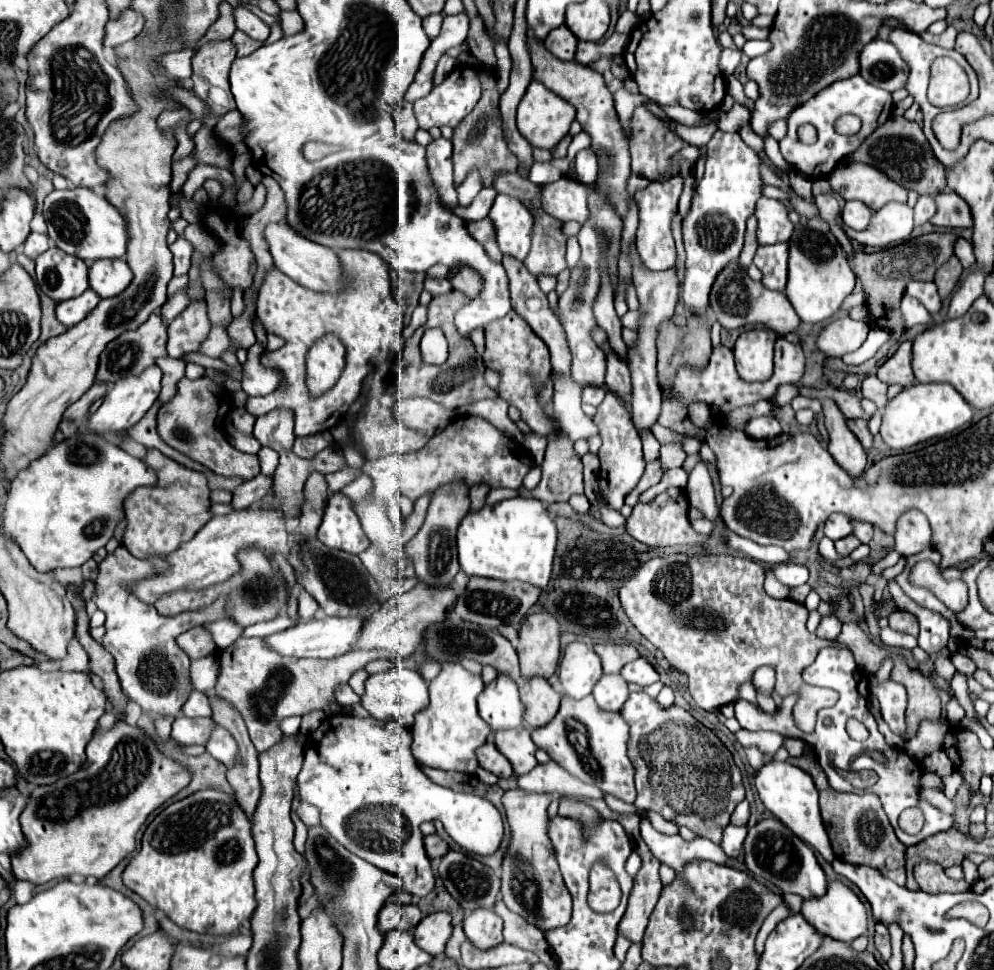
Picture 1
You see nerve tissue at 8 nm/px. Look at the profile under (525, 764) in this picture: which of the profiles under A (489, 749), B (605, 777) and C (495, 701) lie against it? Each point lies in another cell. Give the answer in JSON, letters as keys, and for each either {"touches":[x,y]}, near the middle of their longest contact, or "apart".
{"A":{"touches":[503,756]},"B":{"touches":[531,739]},"C":{"touches":[509,728]}}

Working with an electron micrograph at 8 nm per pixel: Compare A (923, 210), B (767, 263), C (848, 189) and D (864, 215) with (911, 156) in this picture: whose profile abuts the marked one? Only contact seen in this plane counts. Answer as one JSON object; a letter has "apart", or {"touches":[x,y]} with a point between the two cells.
{"A":{"touches":[928,194]},"B":"apart","C":{"touches":[881,172]},"D":"apart"}

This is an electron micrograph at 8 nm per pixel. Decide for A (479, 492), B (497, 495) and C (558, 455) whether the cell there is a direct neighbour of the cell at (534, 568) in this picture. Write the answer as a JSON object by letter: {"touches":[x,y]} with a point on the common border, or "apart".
{"A":{"touches":[477,511]},"B":{"touches":[501,501]},"C":{"touches":[533,496]}}

